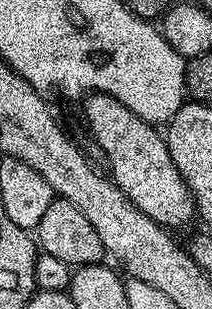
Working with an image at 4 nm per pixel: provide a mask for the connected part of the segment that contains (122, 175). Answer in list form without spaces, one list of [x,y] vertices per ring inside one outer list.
[[[88,94],[82,99],[83,118],[91,129],[90,137],[101,146],[112,165],[111,181],[145,212],[156,224],[172,232],[196,221],[195,199],[187,189],[173,156],[169,156],[167,139],[159,134],[152,123],[141,120],[121,100],[113,100],[108,94]]]

